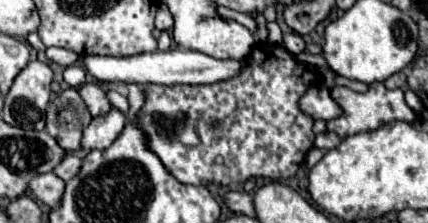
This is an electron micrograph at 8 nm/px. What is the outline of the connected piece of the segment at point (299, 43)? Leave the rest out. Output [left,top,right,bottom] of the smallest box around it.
[283,32,305,54]

